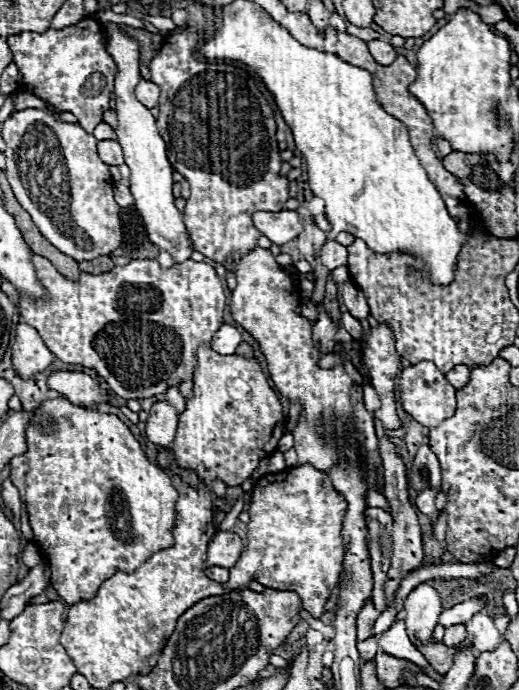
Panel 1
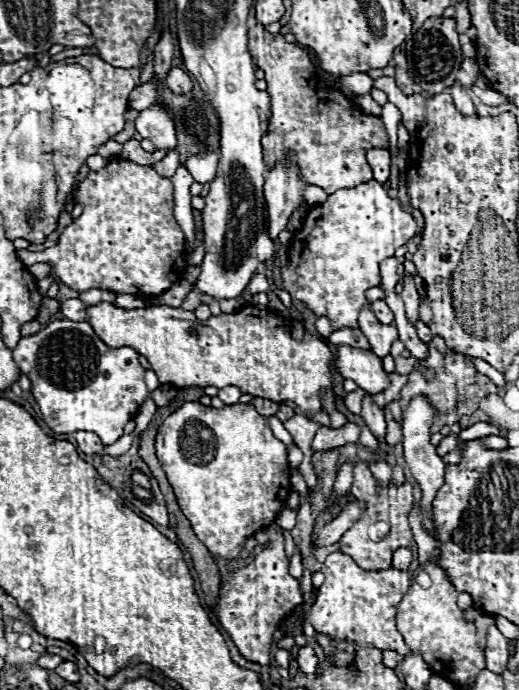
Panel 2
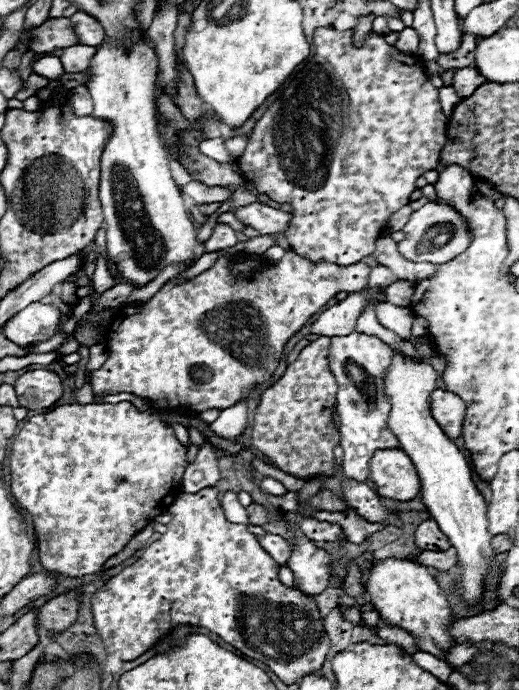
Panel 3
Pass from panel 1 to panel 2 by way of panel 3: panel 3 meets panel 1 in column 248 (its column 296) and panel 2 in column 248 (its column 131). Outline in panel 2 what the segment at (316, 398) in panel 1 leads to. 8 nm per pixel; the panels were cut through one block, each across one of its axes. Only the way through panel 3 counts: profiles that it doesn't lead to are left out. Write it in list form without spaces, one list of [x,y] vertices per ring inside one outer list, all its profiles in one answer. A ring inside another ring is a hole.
[[[100,302],[94,306],[86,306],[86,322],[94,328],[98,338],[106,342],[108,346],[122,348],[130,346],[138,354],[142,354],[152,366],[154,372],[158,374],[162,384],[176,384],[178,388],[186,386],[238,386],[242,394],[252,394],[258,398],[274,400],[274,402],[294,402],[294,406],[302,408],[306,414],[322,410],[320,402],[320,390],[330,388],[330,378],[332,378],[332,364],[330,360],[334,358],[332,350],[328,344],[304,332],[302,342],[292,340],[290,336],[290,322],[278,318],[270,310],[260,310],[260,308],[242,308],[236,314],[220,314],[204,320],[204,324],[188,310],[184,308],[172,308],[172,306],[154,306],[154,308],[136,308],[136,310],[124,310],[118,308],[116,304],[110,302]]]

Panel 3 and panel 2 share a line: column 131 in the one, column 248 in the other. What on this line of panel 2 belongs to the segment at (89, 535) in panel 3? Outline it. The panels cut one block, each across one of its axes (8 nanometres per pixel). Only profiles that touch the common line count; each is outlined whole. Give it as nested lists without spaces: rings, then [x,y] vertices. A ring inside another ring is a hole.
[[[186,402],[182,408],[172,412],[160,426],[156,436],[156,456],[168,476],[168,482],[176,492],[184,516],[192,522],[194,534],[210,550],[210,554],[224,560],[238,558],[248,538],[274,524],[286,504],[288,494],[292,492],[286,446],[278,438],[274,438],[272,430],[268,428],[268,420],[260,416],[252,404],[212,408],[200,402]],[[198,432],[204,432],[204,454],[200,450],[194,452],[182,448],[182,444],[186,446],[186,440],[190,440],[190,446],[200,446],[202,442]]]

